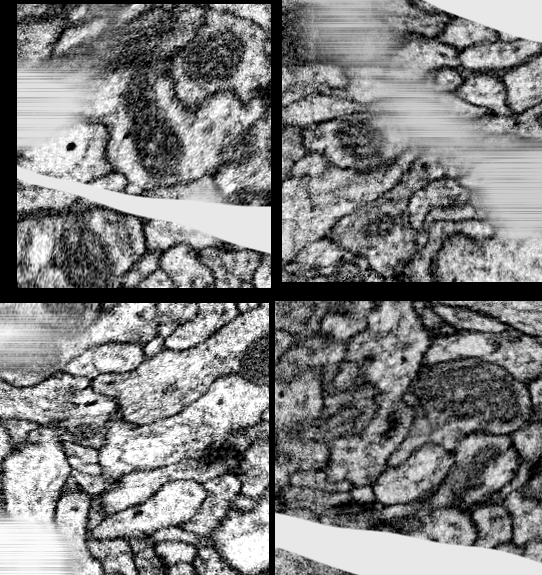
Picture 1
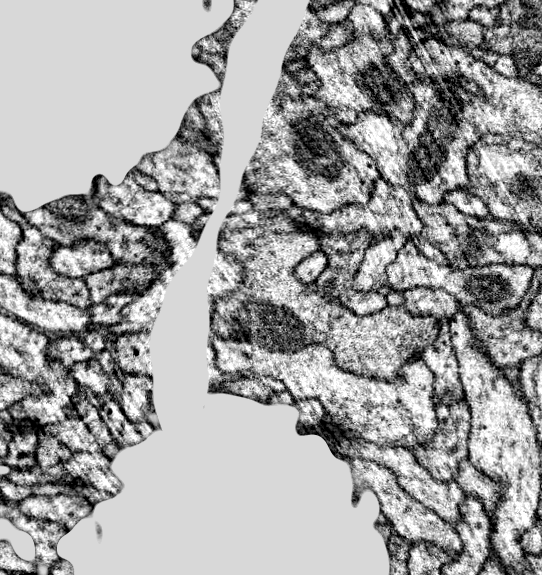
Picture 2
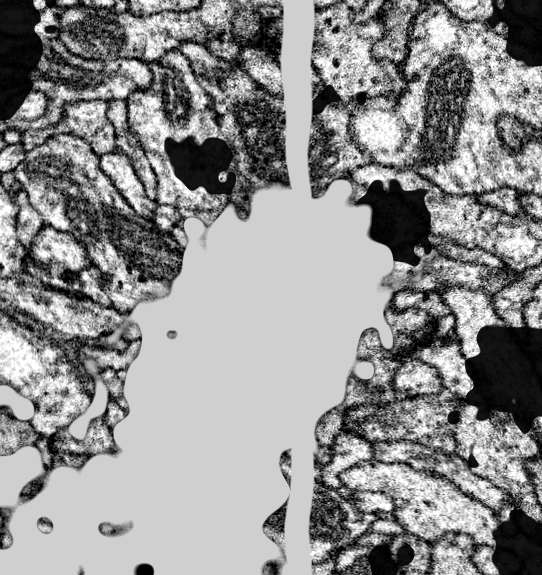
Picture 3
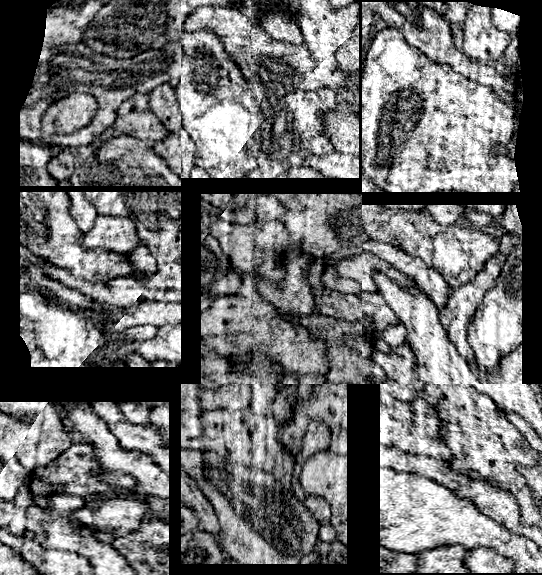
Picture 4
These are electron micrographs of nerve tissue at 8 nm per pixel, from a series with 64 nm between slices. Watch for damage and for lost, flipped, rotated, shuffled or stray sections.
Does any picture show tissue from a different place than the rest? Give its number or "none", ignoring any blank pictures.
none

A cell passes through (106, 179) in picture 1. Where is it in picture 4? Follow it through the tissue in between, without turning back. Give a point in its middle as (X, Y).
(446, 213)

